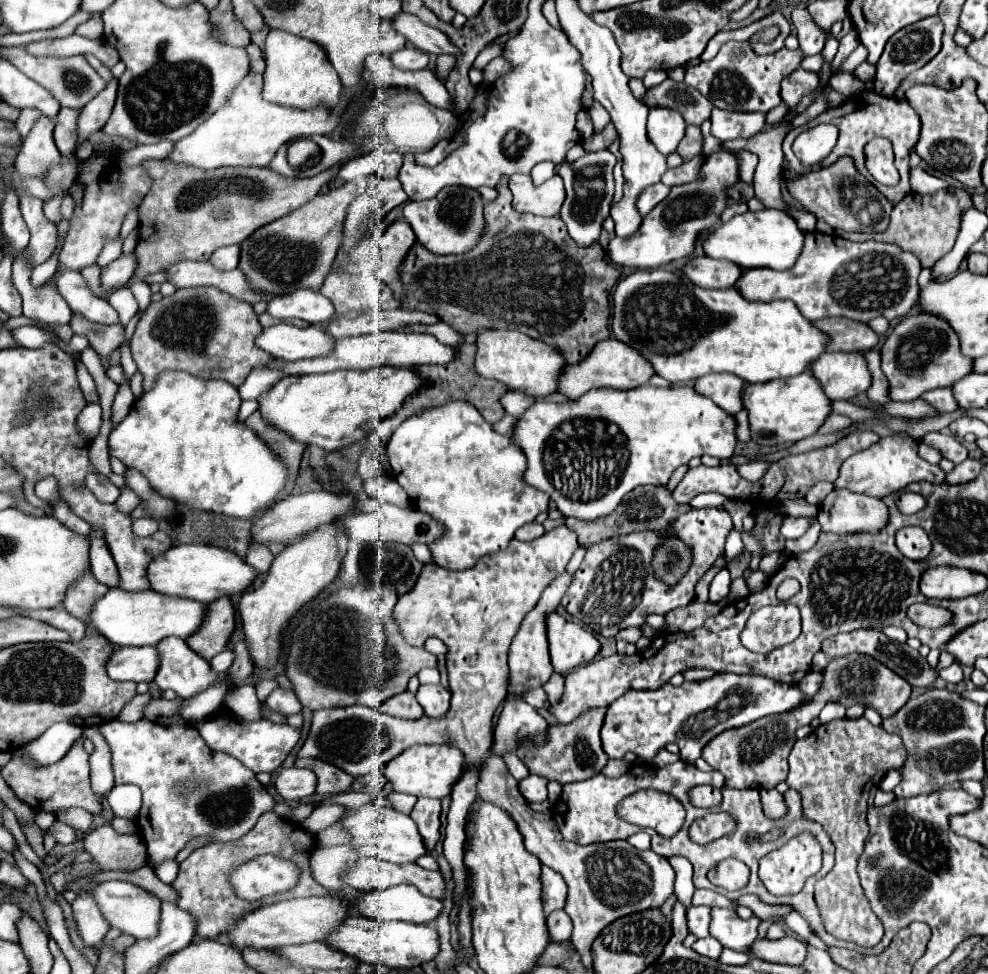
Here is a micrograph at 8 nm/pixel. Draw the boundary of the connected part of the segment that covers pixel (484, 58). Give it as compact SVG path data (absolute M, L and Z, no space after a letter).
M495 42L487 45L474 60L474 68L478 68L478 70L482 71L492 59L502 55L503 48L503 43Z

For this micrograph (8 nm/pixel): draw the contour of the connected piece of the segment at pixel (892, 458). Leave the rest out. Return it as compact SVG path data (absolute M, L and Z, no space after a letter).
M886 436L880 438L878 444L870 446L868 450L862 450L858 454L854 454L852 458L848 458L842 468L840 468L840 476L834 482L836 488L848 488L852 492L860 492L866 496L874 496L874 498L882 498L890 492L898 492L902 490L906 484L910 482L944 482L944 472L934 466L928 464L926 460L922 460L918 456L918 440L914 438L900 438L900 436Z

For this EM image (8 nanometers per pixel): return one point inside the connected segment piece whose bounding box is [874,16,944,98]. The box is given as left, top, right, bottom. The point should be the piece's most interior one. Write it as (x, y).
(912, 47)

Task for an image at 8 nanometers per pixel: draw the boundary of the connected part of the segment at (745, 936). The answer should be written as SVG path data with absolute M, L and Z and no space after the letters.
M712 908L712 926L710 926L710 936L714 936L722 946L738 950L738 952L748 952L750 944L758 936L758 924L760 918L752 916L750 920L742 920L736 910L728 908Z

